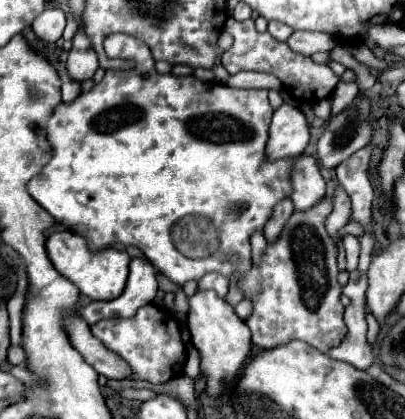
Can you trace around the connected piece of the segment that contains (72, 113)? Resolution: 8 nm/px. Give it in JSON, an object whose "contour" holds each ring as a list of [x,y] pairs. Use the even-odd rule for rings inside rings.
{"contour":[[[113,34],[105,40],[105,52],[109,58],[121,58],[121,60],[131,60],[135,66],[131,70],[107,70],[105,78],[93,86],[89,92],[81,94],[75,98],[75,102],[71,104],[59,104],[57,106],[57,114],[53,114],[53,120],[49,120],[47,126],[47,136],[49,140],[53,138],[53,160],[41,170],[41,174],[37,174],[29,188],[29,194],[61,224],[67,224],[73,228],[73,232],[83,234],[89,240],[89,246],[93,250],[97,248],[107,248],[115,242],[119,244],[133,244],[137,246],[147,258],[149,262],[155,266],[157,272],[161,272],[163,276],[167,276],[171,282],[183,286],[189,280],[201,280],[205,274],[209,272],[217,272],[223,274],[225,278],[231,278],[233,274],[239,274],[239,280],[247,276],[247,272],[251,270],[251,246],[249,246],[249,238],[253,232],[263,230],[263,226],[269,222],[269,218],[273,216],[273,208],[277,202],[281,202],[283,198],[289,198],[293,192],[293,184],[291,184],[291,172],[295,166],[297,158],[281,158],[281,160],[271,160],[267,156],[267,140],[269,140],[269,124],[271,124],[271,104],[267,100],[267,90],[243,90],[243,88],[231,88],[225,84],[205,84],[195,76],[173,76],[173,74],[159,74],[155,70],[155,60],[149,52],[149,48],[145,48],[145,44],[141,44],[137,38],[133,36],[125,36],[125,34]],[[183,216],[203,216],[207,218],[215,230],[219,232],[219,248],[217,252],[213,252],[207,258],[183,258],[181,252],[175,248],[175,244],[171,244],[171,228],[183,218]]]}

